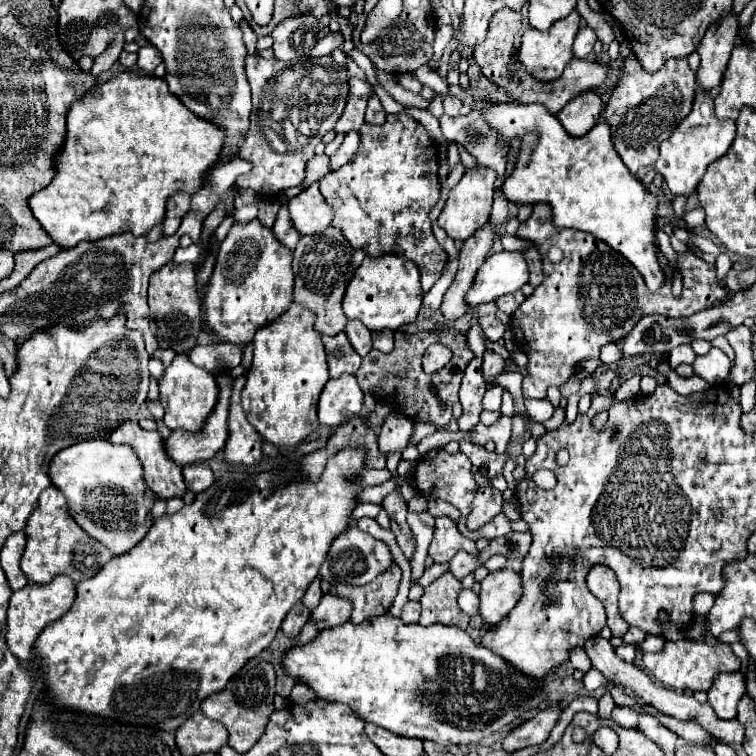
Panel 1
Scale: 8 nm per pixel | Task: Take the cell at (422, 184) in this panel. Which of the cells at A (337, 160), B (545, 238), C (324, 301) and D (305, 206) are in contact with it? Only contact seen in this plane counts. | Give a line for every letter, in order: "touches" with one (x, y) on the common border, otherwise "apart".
A: touches (352, 156)
B: apart
C: touches (348, 241)
D: touches (325, 203)

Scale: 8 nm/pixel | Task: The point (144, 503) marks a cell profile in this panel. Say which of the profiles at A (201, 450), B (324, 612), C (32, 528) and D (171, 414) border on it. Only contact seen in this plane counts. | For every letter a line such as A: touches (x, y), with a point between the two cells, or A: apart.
A: apart
B: apart
C: touches (78, 524)
D: apart

